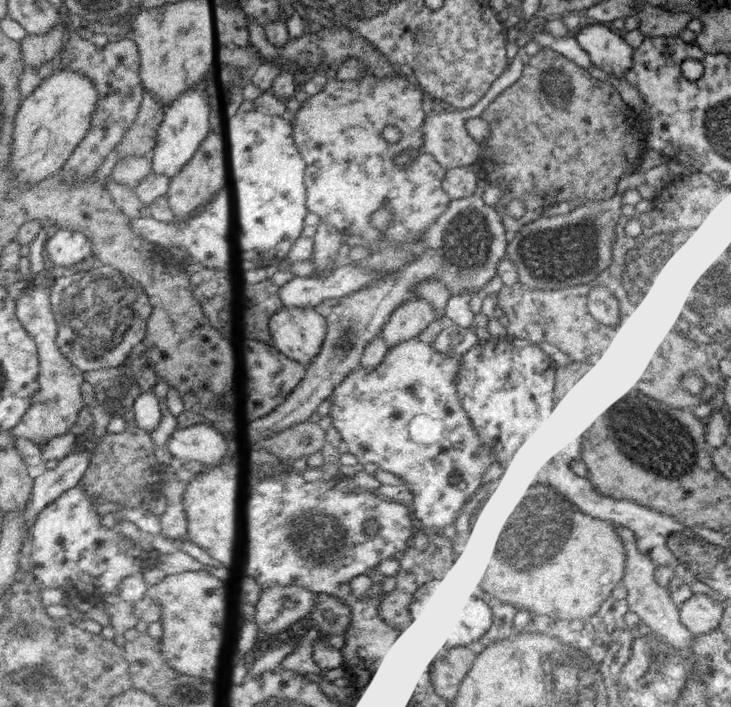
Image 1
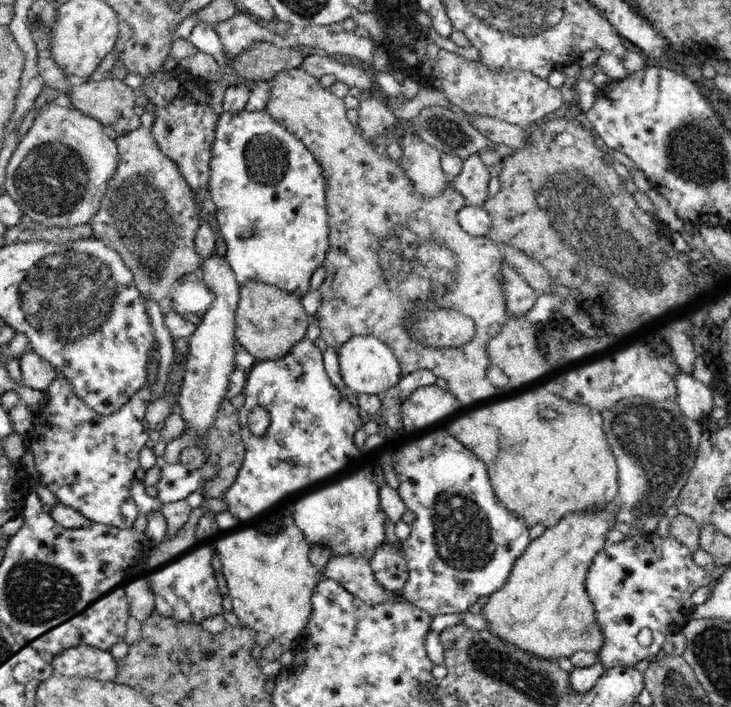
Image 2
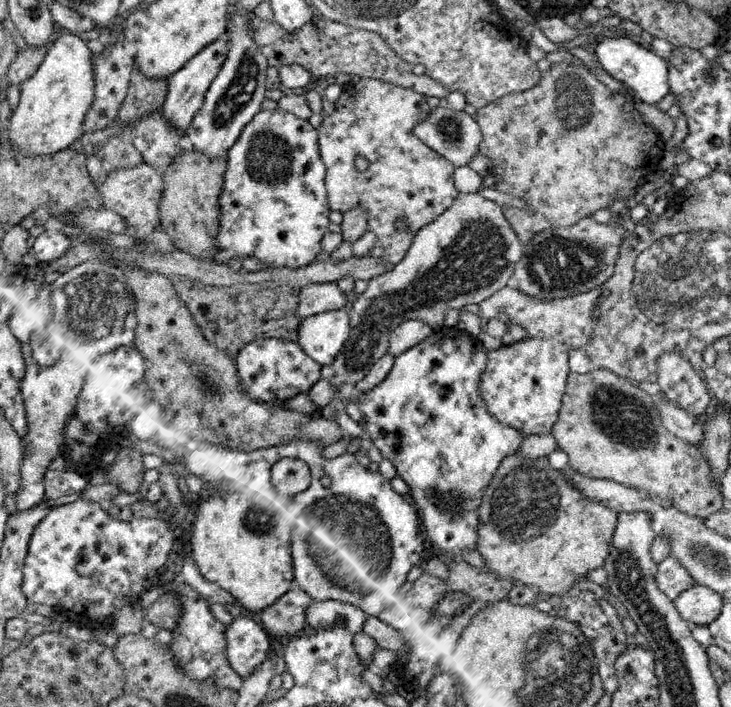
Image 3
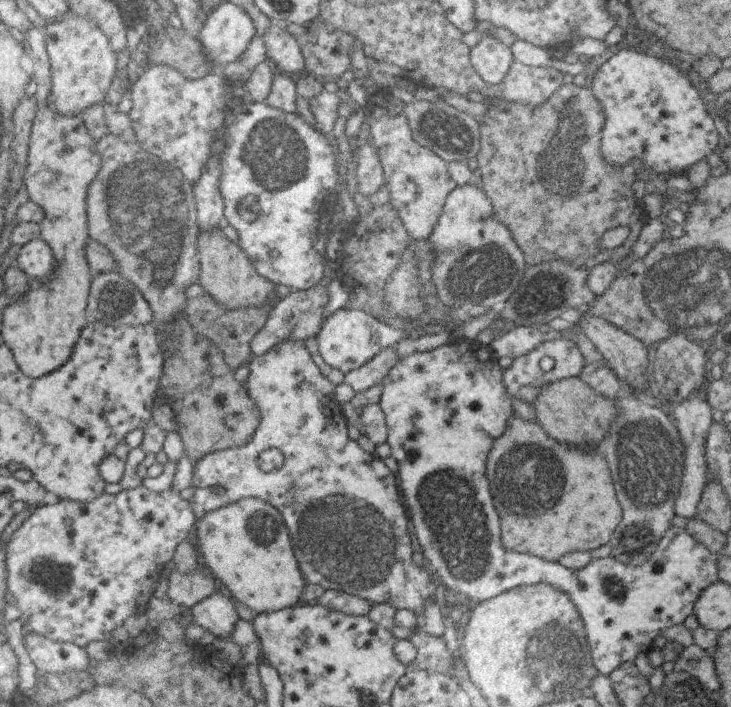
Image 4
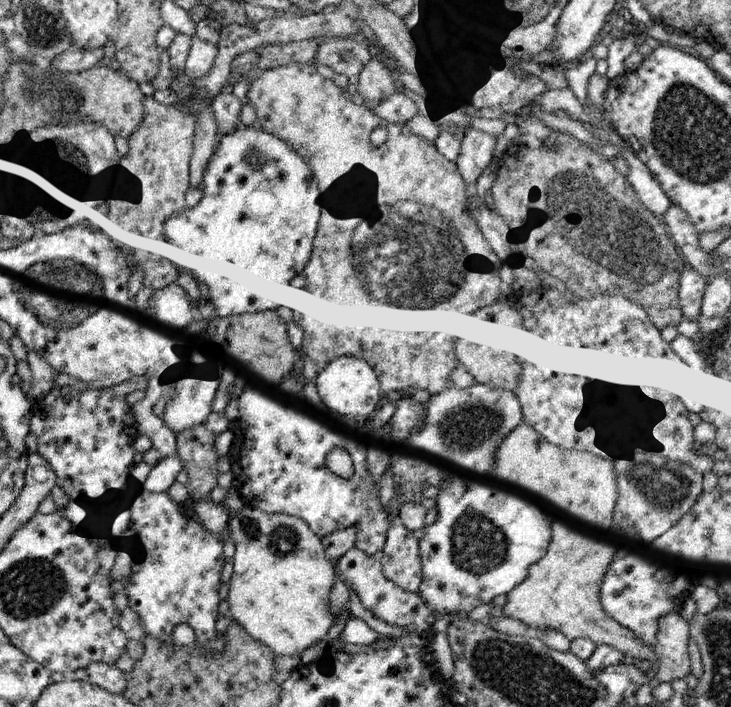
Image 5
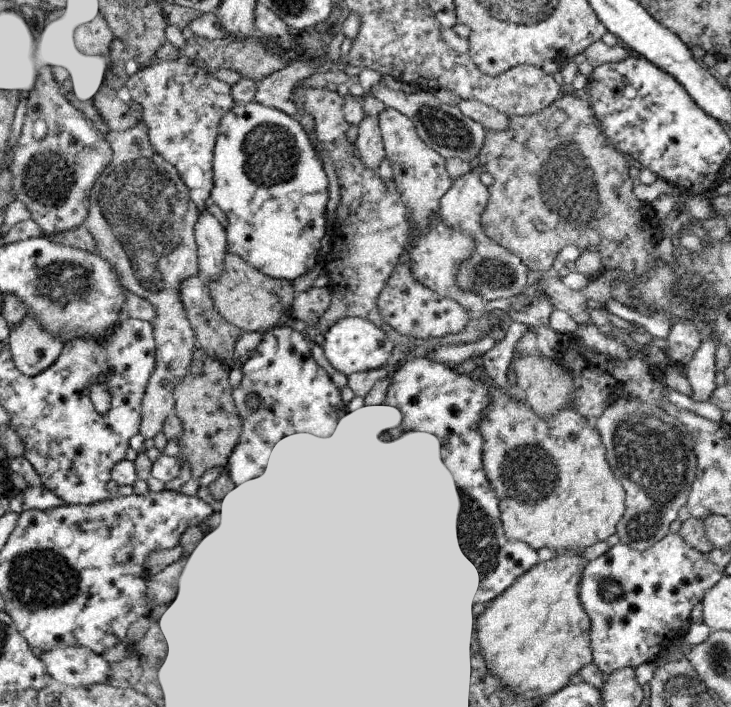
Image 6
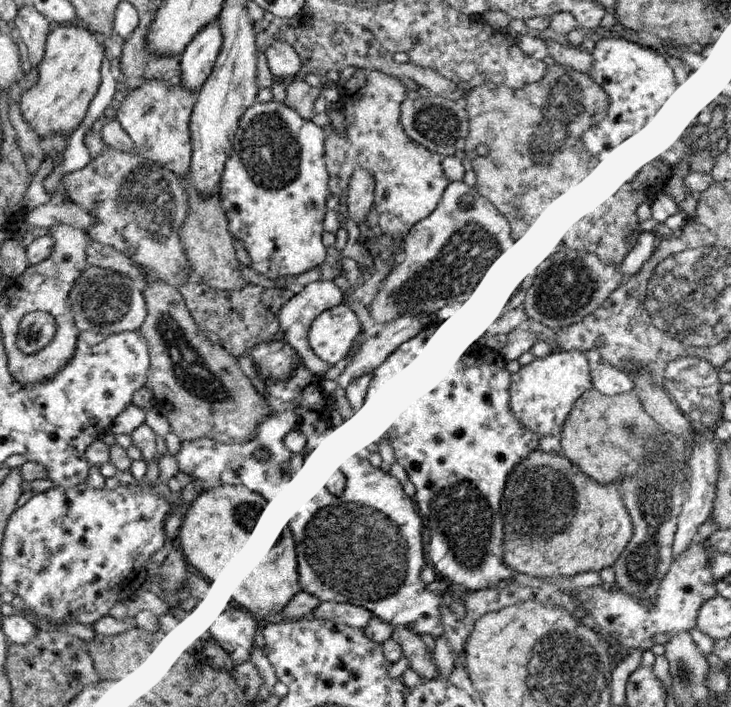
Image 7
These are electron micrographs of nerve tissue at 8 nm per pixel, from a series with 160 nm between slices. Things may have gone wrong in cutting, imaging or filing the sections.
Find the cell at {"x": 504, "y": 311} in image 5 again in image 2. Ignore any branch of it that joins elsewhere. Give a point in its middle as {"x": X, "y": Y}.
{"x": 516, "y": 352}

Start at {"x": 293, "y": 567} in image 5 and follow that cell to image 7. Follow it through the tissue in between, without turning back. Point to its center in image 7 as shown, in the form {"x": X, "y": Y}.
{"x": 230, "y": 534}

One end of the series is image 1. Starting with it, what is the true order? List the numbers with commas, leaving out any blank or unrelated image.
1, 3, 7, 4, 6, 2, 5

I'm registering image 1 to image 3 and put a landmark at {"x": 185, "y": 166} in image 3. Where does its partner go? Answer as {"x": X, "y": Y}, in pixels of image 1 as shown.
{"x": 199, "y": 166}

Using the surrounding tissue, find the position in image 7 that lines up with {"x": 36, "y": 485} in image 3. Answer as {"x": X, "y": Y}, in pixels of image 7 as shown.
{"x": 20, "y": 470}

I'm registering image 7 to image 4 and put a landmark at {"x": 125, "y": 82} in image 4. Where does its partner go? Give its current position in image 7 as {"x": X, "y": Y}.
{"x": 120, "y": 77}

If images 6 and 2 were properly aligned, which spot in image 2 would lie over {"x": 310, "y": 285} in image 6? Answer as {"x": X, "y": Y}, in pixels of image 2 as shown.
{"x": 316, "y": 296}

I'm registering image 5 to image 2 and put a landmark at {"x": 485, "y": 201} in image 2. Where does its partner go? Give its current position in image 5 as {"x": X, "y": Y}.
{"x": 482, "y": 191}

